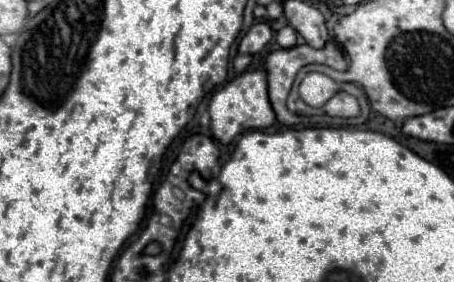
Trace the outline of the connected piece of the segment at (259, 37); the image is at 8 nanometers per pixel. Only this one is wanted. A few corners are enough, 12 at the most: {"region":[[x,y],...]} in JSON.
{"region":[[265,21],[249,29],[239,43],[239,53],[255,55],[271,41]]}

